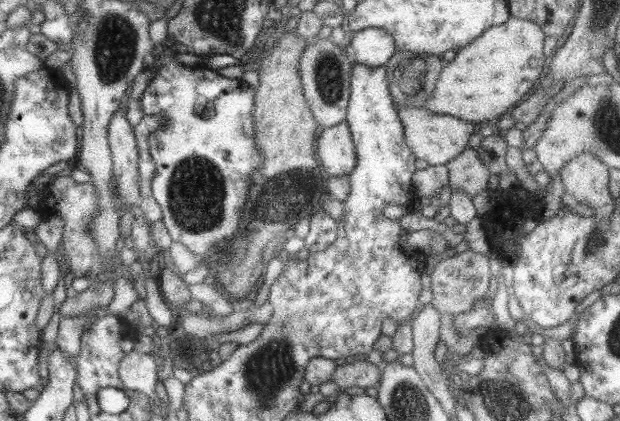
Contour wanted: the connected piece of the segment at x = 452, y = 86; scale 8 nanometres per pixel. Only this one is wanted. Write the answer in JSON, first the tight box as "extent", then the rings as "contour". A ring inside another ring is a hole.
{"extent":[421,16,546,126],"contour":[[[510,16],[497,26],[489,27],[481,33],[481,36],[458,50],[450,62],[445,63],[438,74],[434,91],[421,107],[434,112],[433,114],[449,114],[476,126],[485,123],[492,124],[499,116],[506,116],[521,102],[521,96],[527,94],[530,88],[534,88],[543,77],[541,68],[546,57],[543,56],[541,49],[545,36],[546,34],[538,24],[514,16]]]}

